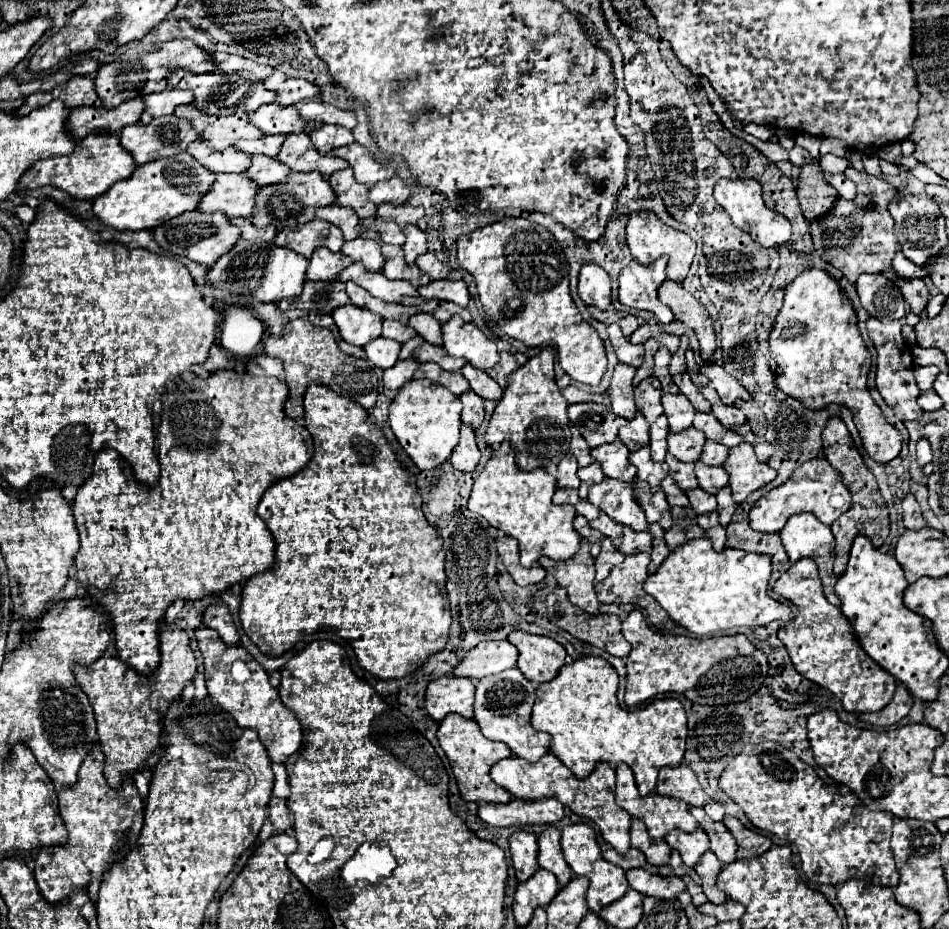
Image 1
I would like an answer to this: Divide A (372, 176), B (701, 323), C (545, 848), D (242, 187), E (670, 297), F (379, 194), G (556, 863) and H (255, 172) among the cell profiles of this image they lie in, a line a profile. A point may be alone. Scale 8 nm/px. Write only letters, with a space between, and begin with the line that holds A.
A
B E
C G
D
F
H

